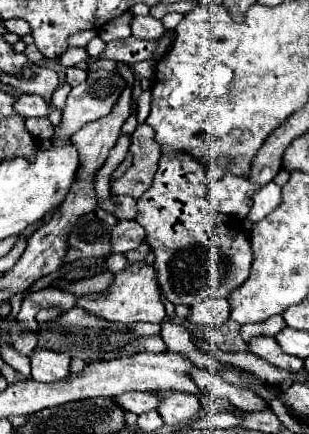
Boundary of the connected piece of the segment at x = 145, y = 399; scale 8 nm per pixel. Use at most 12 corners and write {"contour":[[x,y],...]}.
{"contour":[[155,391],[123,393],[115,399],[125,411],[145,413],[159,407]]}

